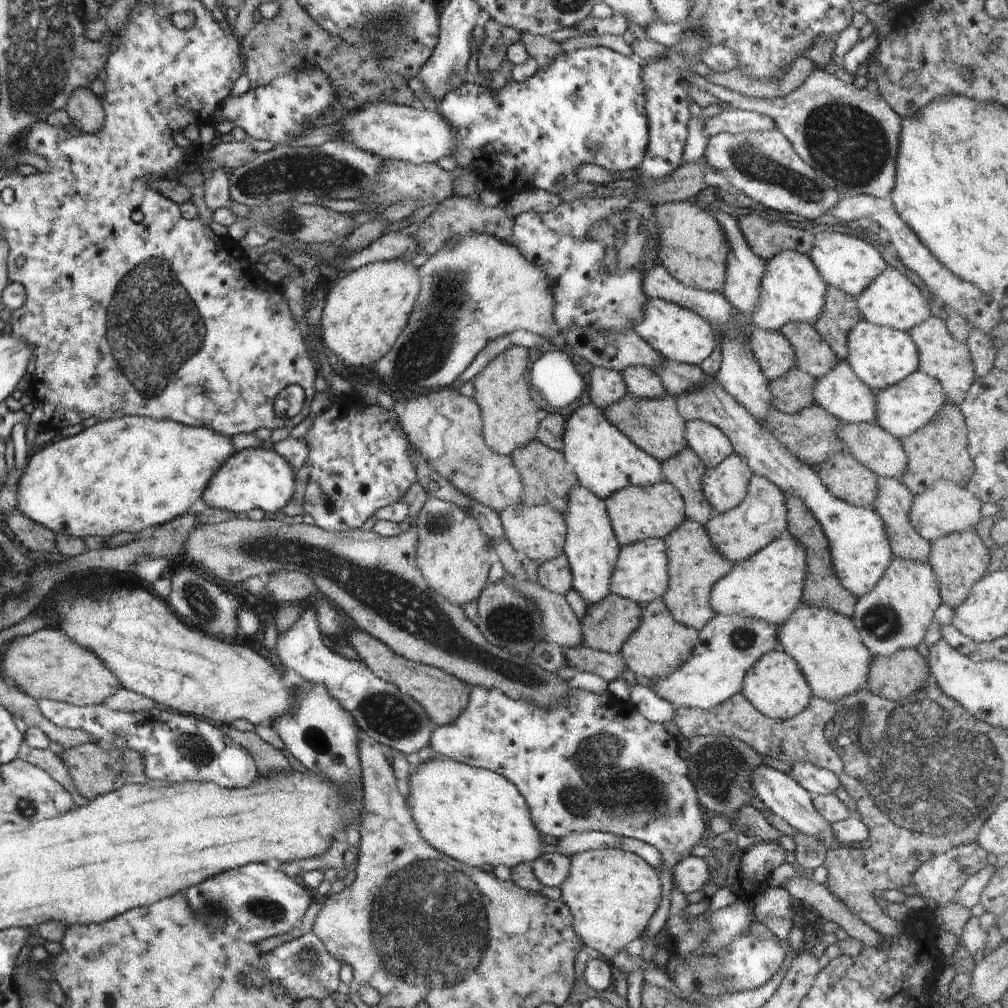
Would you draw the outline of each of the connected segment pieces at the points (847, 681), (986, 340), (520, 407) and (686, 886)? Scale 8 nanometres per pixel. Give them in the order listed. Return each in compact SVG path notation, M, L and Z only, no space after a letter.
M801 603L779 627L778 645L798 664L816 698L836 702L866 686L873 654L864 646L853 620L830 608Z
M971 328L971 330L966 346L972 357L974 376L976 379L984 378L994 367L997 350L994 348L991 336L982 334L976 328Z
M512 345L502 354L498 354L490 364L486 364L482 372L474 378L473 399L481 410L484 442L492 452L511 456L514 448L520 448L522 444L528 444L530 440L536 438L543 413L528 392L529 387L524 380L526 366L528 366L528 349Z
M684 856L671 870L671 880L684 894L702 893L708 882L709 866L704 857Z

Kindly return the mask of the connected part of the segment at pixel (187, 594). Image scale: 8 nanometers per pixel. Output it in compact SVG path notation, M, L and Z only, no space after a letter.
M189 566L176 570L170 582L171 592L166 602L178 618L194 628L202 628L203 632L216 636L218 640L236 642L240 636L236 612L243 604L241 596L224 592L215 581L206 580Z

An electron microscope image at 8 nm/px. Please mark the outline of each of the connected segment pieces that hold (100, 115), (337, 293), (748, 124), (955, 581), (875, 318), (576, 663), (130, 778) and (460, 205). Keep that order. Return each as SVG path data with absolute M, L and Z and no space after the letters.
M89 88L74 92L65 110L76 130L93 133L100 132L104 126L104 110L100 98Z
M396 259L378 261L337 276L328 290L320 319L322 343L333 360L353 370L356 367L375 365L382 356L390 352L392 345L406 328L408 318L414 310L420 292L420 278L418 269L412 266L411 261L400 262Z
M731 109L716 116L708 116L704 122L704 136L710 138L720 133L748 134L774 128L774 120L757 112Z
M974 529L946 534L931 544L929 564L937 576L942 603L956 608L969 596L971 588L987 572L990 554Z
M890 266L878 278L875 278L874 282L856 299L858 310L863 316L862 320L904 332L908 332L916 324L922 324L931 316L929 306L931 300L922 296L922 292L908 279L906 274Z
M586 644L564 649L564 656L569 666L575 667L579 672L596 674L610 683L622 675L627 669L626 663L620 655L608 654L601 650L594 650Z
M94 743L80 744L65 749L62 757L77 790L90 798L117 791L125 784L148 784L149 782L145 757L130 748L112 747L106 750Z
M452 194L441 202L435 210L420 224L414 238L420 244L417 254L428 256L436 254L437 248L452 235L474 236L474 234L488 234L494 236L506 244L511 243L512 225L515 219L508 214L508 208L503 201L495 207L484 206L478 198L456 197Z

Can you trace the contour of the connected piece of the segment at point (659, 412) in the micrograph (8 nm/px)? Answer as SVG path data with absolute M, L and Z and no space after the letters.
M663 391L656 398L640 398L626 392L624 398L620 398L608 404L603 409L606 420L610 421L620 432L623 432L632 444L654 456L661 463L686 448L685 420L680 416L677 409L676 399L667 391Z

